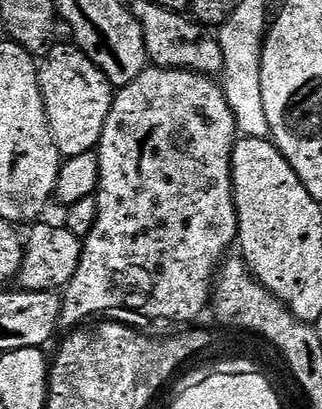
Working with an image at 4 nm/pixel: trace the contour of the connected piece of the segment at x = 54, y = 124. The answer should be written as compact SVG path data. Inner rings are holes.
M57 44L39 63L40 91L54 144L65 159L95 151L106 116L110 116L114 87L106 75L75 45Z

